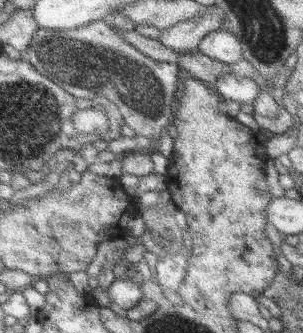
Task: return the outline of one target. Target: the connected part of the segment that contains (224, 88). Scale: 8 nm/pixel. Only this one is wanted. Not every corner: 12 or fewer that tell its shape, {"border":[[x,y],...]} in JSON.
{"border":[[224,75],[213,90],[223,102],[252,104],[258,85],[248,78]]}

